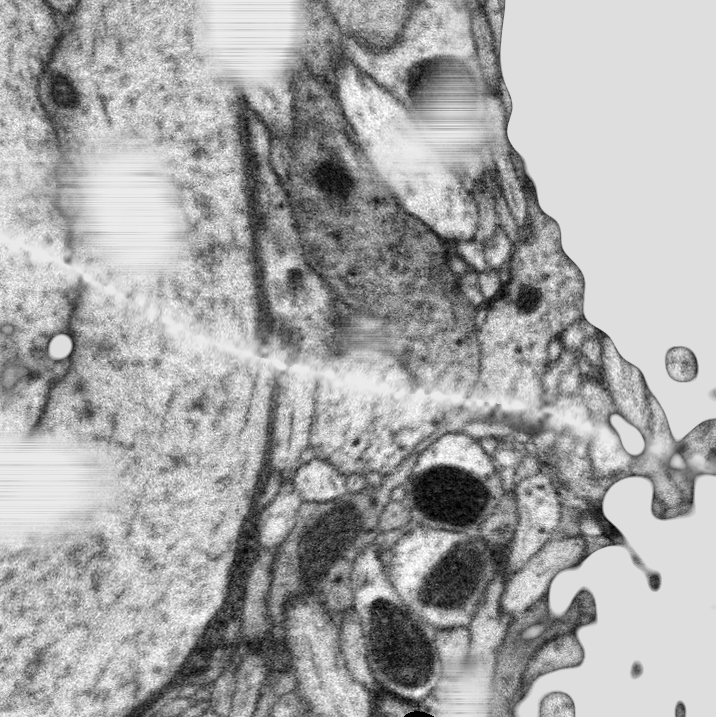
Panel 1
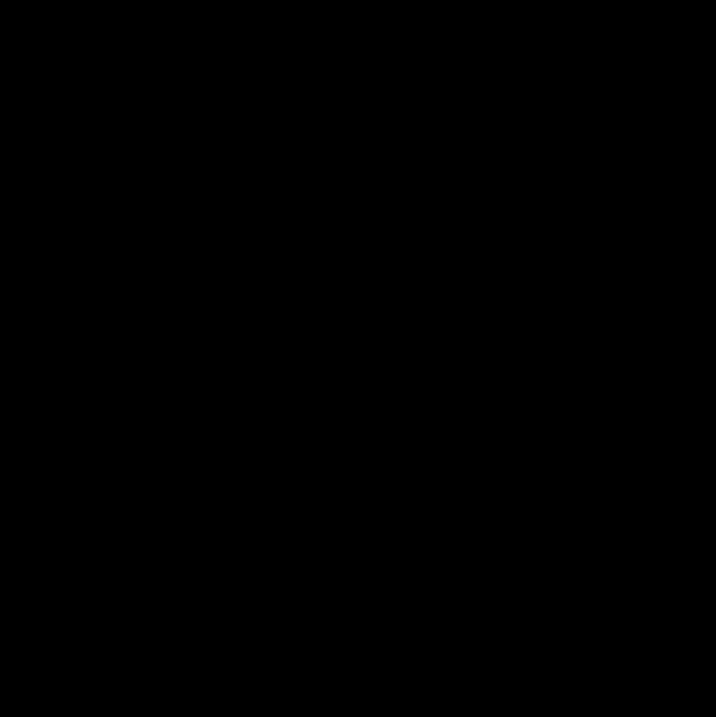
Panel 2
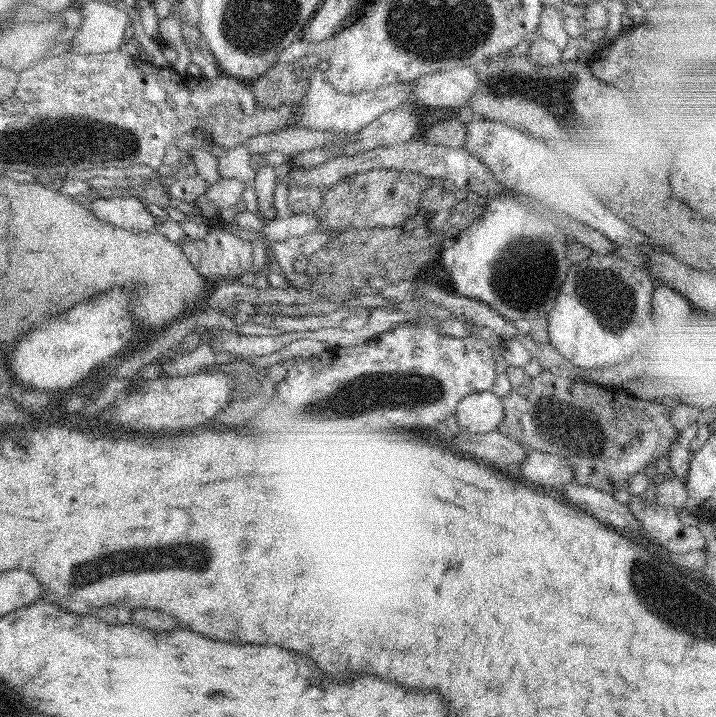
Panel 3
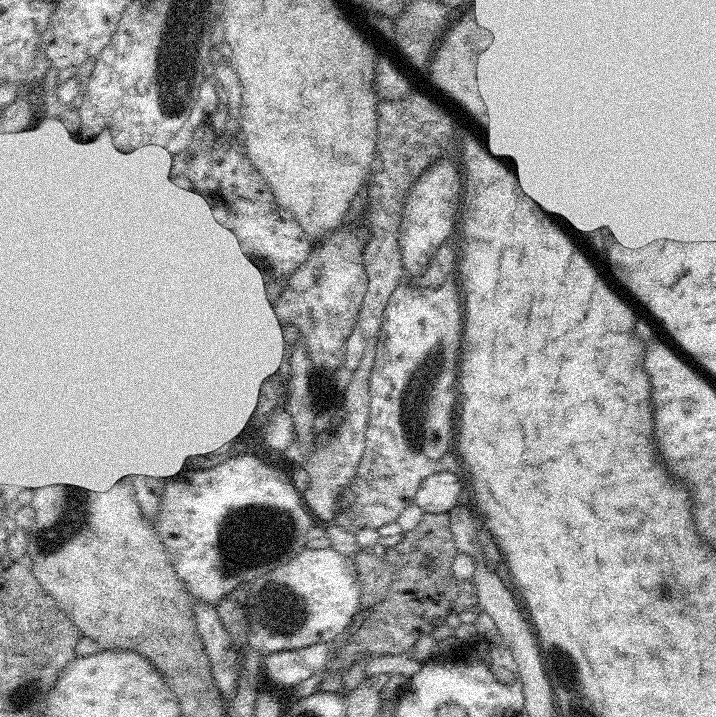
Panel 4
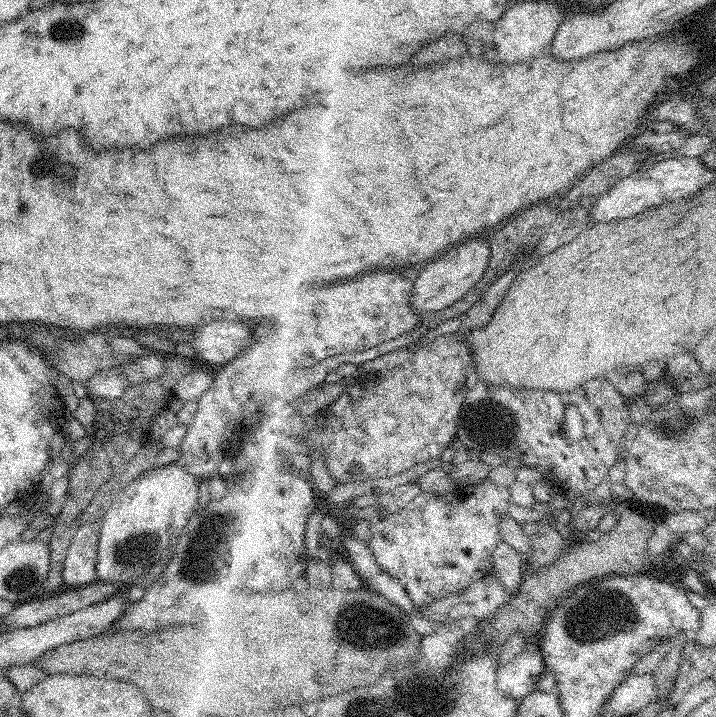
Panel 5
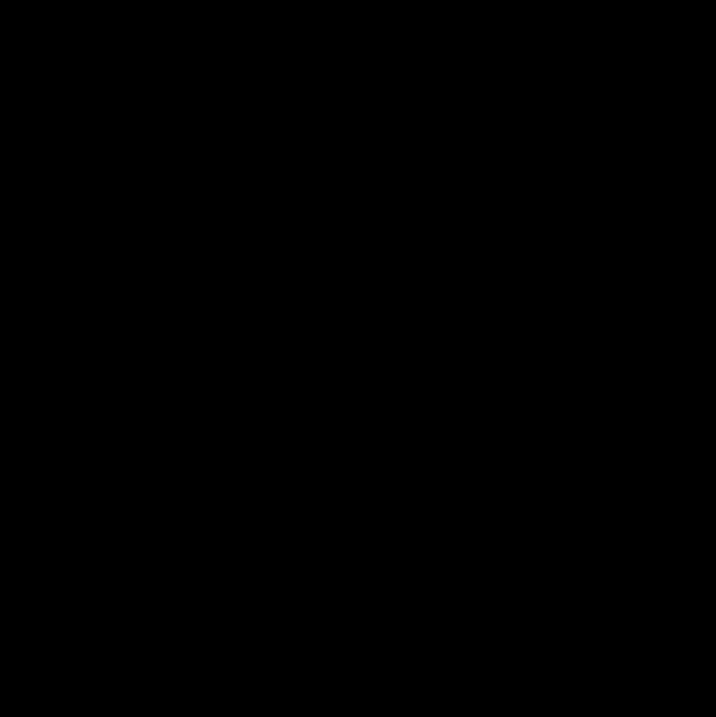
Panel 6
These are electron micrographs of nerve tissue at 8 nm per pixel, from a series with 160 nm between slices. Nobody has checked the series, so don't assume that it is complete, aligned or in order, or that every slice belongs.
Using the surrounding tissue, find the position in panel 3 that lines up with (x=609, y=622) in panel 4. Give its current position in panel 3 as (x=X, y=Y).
(x=599, y=618)

